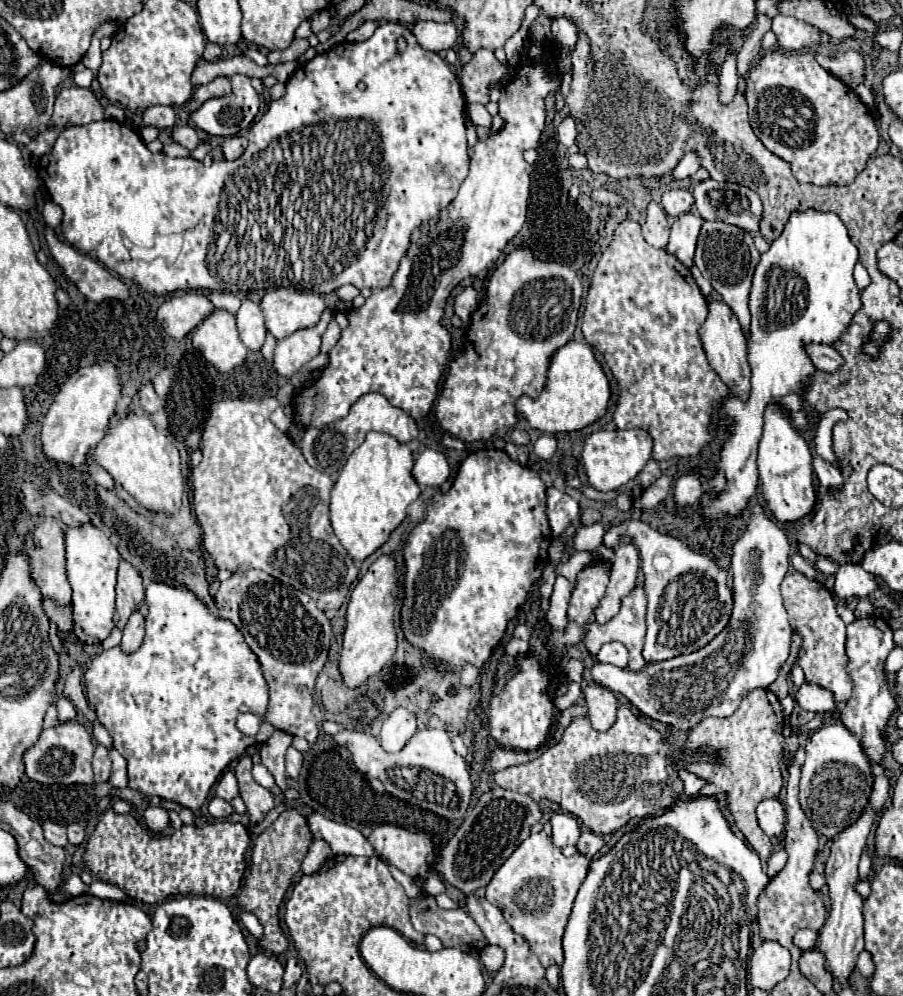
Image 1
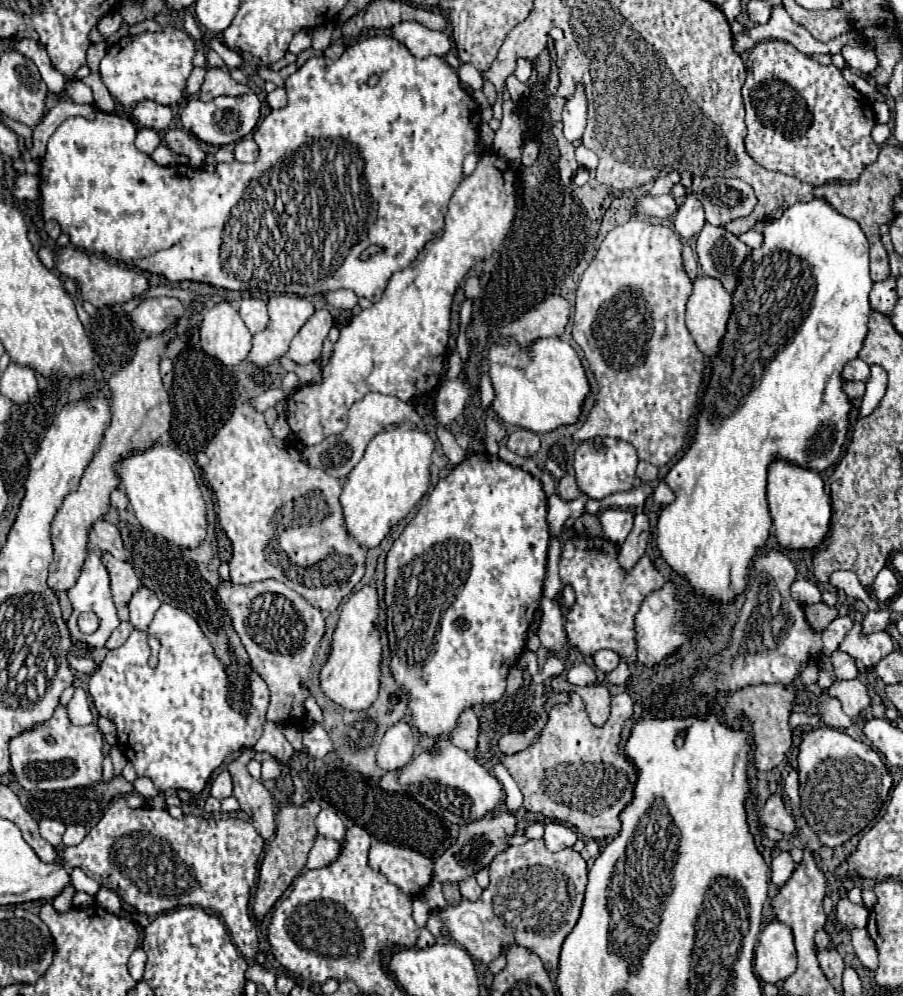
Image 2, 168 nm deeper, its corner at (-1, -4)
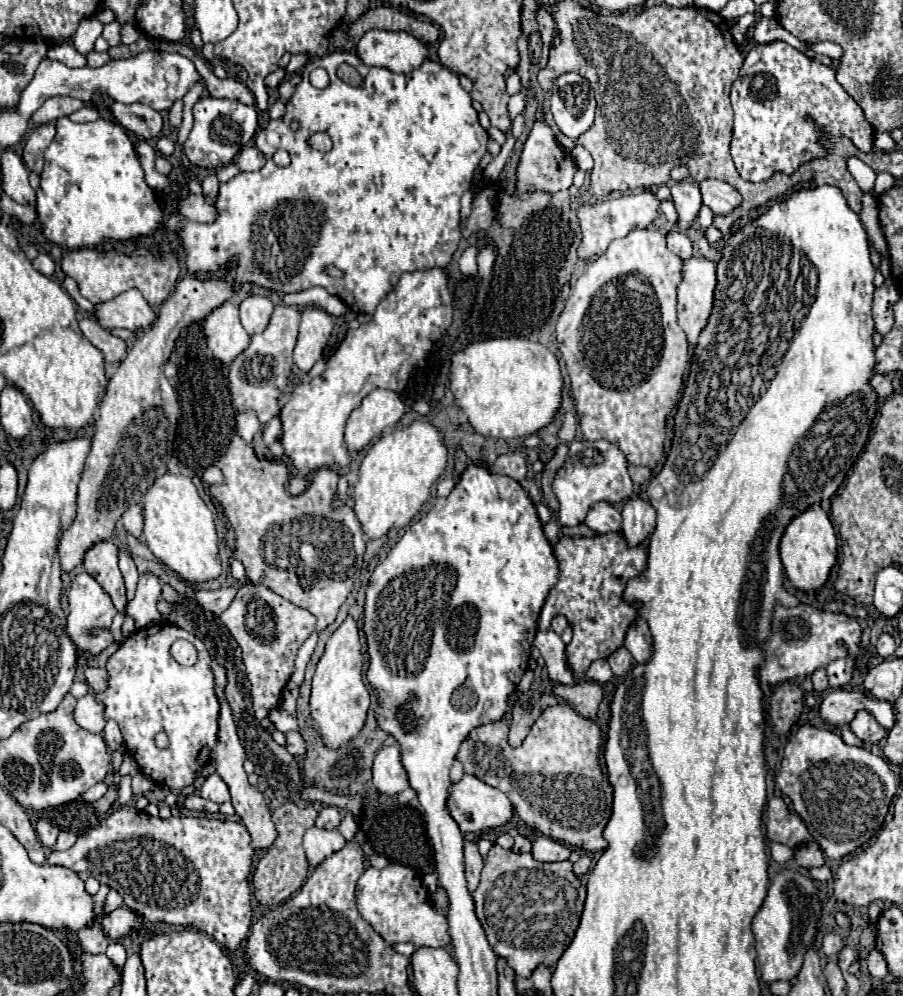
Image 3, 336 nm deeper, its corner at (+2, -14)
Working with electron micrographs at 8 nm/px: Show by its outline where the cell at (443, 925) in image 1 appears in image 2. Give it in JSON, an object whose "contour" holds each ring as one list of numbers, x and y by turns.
{"contour":[[529,840,501,852,491,862,489,876,491,884,483,890,479,902,463,900,459,906,431,912,425,928,435,936,437,944,455,942,479,964,488,965,501,954,503,944,515,942,533,950,541,958,545,970,555,978,561,944,573,930,581,912,587,862,573,848,549,852,543,840]]}

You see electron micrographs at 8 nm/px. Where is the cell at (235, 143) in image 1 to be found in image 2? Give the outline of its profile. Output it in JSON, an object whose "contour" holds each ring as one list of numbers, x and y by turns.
{"contour":[[243,138,235,144,235,160,237,162,253,162,255,160,255,152,257,152,257,144,253,142,253,138]]}

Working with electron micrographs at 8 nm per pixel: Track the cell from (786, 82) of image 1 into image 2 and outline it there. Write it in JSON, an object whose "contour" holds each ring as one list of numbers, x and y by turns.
{"contour":[[765,40,749,52,743,100,747,110,745,148,753,160,767,170,785,172,811,186,855,184,861,172,877,160,879,146,871,140,871,128,875,124,871,102,851,84,847,84,839,68,833,64,823,66,799,54,789,42]]}

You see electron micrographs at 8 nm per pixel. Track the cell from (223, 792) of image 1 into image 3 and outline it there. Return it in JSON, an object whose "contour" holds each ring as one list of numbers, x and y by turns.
{"contour":[[210,774,210,776,206,778,206,782,204,782,202,788,200,788,200,796,202,796,202,798,208,798,208,800,212,800,212,802,218,802,218,804,230,800,228,786,226,786,226,782,224,782,218,774]]}

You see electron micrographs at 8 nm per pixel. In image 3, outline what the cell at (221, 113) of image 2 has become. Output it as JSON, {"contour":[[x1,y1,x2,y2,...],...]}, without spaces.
{"contour":[[202,96,194,104,194,126,184,144,184,152,192,164,212,170,232,162,232,158,242,150,242,146,252,140,256,128,258,128,258,116,254,106,246,106,236,100]]}

